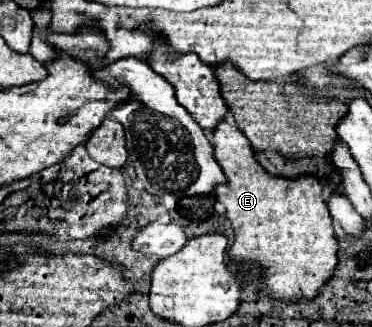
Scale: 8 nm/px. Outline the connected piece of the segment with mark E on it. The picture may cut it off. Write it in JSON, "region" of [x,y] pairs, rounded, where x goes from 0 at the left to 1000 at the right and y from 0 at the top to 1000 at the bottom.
{"region":[[[589,373],[578,391],[583,404],[567,410],[567,440],[578,459],[578,483],[589,508],[599,514],[610,538],[610,563],[594,563],[578,575],[583,612],[605,624],[610,667],[621,679],[632,740],[616,758],[616,789],[626,807],[685,807],[702,820],[707,856],[696,899],[728,905],[755,924],[809,924],[809,917],[841,917],[858,905],[863,881],[879,869],[879,856],[895,844],[895,826],[906,813],[906,728],[895,709],[895,673],[884,654],[884,636],[868,612],[863,563],[847,538],[804,538],[804,544],[750,544],[728,538],[680,477],[680,453],[659,410],[648,410],[632,385],[616,373]]]}

